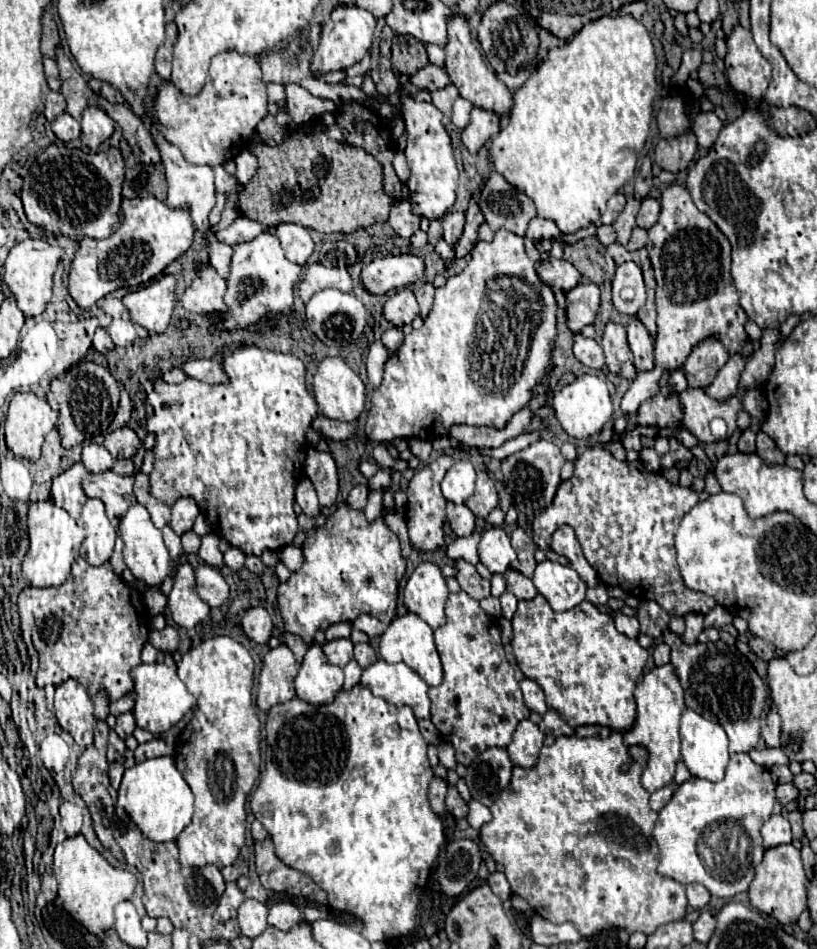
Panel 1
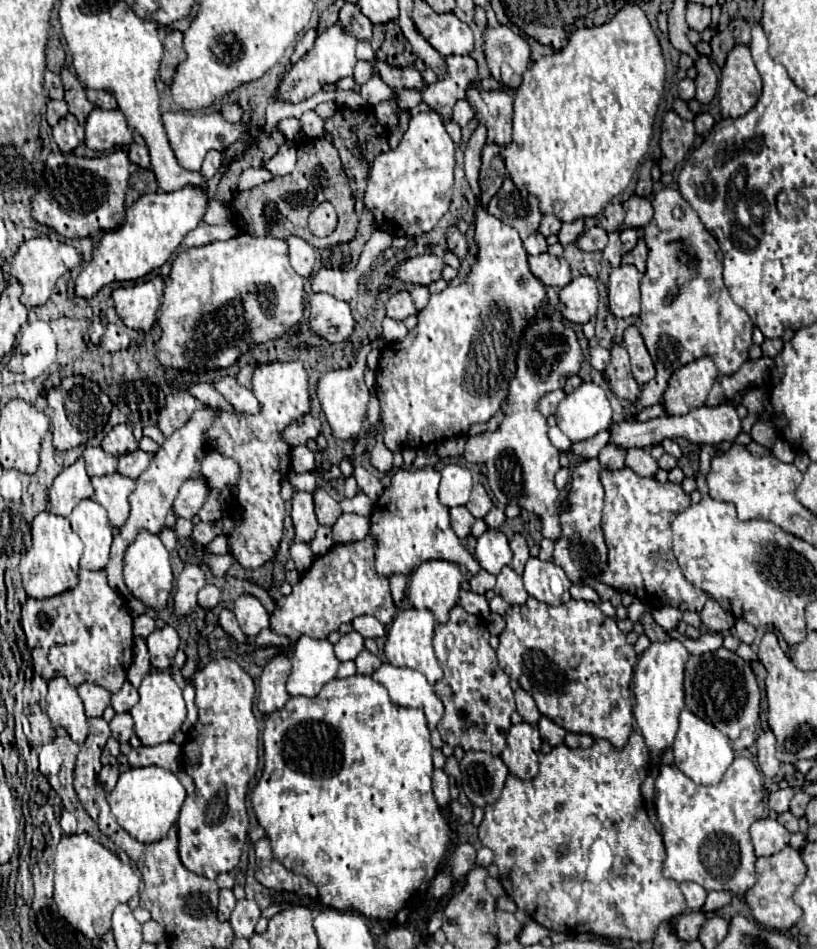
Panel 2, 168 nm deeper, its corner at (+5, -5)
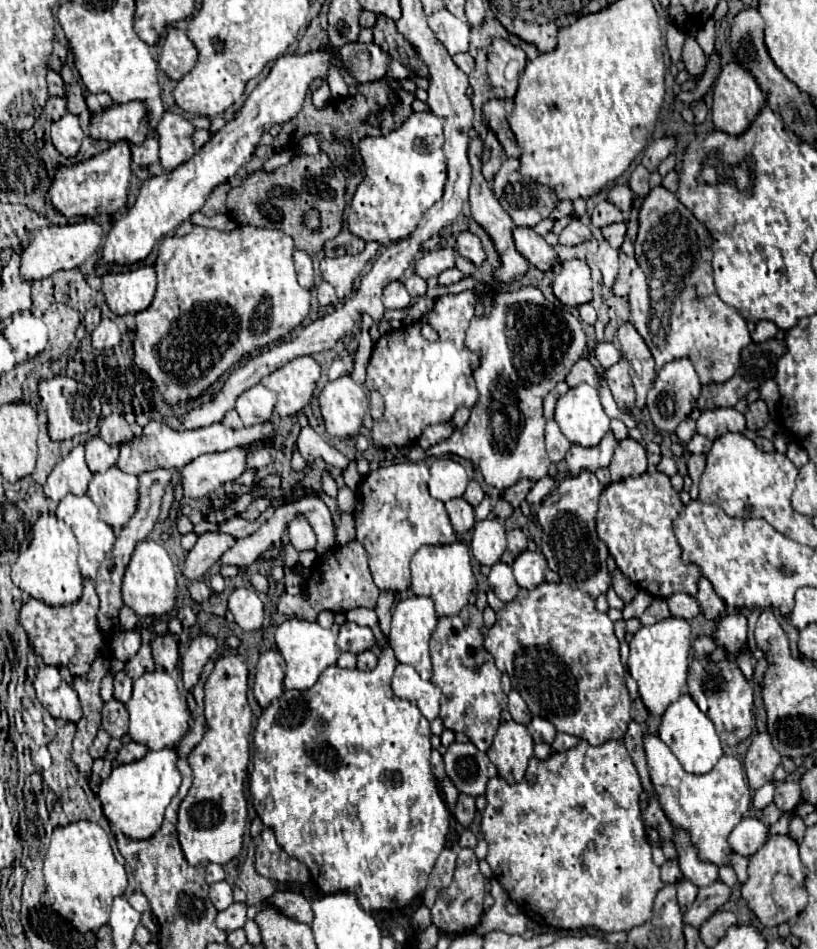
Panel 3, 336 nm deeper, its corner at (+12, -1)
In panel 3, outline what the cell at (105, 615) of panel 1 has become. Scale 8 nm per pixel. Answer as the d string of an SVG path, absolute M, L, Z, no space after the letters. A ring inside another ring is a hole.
M83 578L83 596L79 598L79 602L69 606L49 606L41 600L29 598L21 606L19 620L27 632L33 652L47 666L57 666L57 668L67 666L73 676L83 676L89 672L97 656L101 654L111 656L111 632L99 628L97 612L99 612L99 596L95 590L95 580Z

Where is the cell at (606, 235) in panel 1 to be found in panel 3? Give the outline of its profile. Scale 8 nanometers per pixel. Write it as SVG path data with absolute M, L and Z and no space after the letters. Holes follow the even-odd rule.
M571 220L569 226L559 234L559 244L575 246L575 244L587 242L591 238L593 238L593 232L589 226L585 226L581 220Z

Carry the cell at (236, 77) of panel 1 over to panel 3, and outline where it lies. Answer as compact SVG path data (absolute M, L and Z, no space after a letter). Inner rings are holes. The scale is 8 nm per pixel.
M175 112L163 114L157 126L157 136L159 136L161 166L167 172L179 168L181 164L193 158L195 154L193 140L191 140L193 132L195 132L195 126L181 114L175 114Z

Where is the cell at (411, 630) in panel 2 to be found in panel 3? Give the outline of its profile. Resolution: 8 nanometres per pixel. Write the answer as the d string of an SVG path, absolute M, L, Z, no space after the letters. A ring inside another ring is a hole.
M411 596L407 600L401 600L393 610L389 644L395 652L397 662L413 666L423 680L429 680L433 674L431 658L429 658L429 638L431 638L431 632L435 630L435 624L437 624L437 614L433 608L433 600L427 596Z

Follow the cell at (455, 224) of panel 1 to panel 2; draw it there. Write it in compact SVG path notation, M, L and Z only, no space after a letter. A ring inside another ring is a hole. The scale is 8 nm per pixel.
M450 226L448 228L448 248L458 256L458 258L464 258L468 254L468 240L464 234L458 232L456 226Z

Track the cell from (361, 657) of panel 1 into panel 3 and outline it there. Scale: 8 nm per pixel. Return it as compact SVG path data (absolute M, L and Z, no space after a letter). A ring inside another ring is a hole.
M365 650L365 652L357 654L357 668L359 670L371 670L373 666L377 666L377 656L373 652Z

